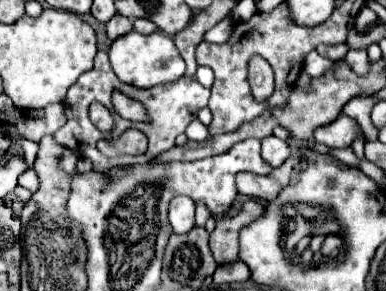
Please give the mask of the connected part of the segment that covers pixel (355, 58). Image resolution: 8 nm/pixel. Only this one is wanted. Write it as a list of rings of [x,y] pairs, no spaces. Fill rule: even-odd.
[[[349,50],[347,52],[347,56],[345,56],[345,60],[349,62],[349,66],[353,66],[353,70],[355,72],[363,72],[363,74],[367,74],[369,72],[369,58],[367,58],[367,50]]]

